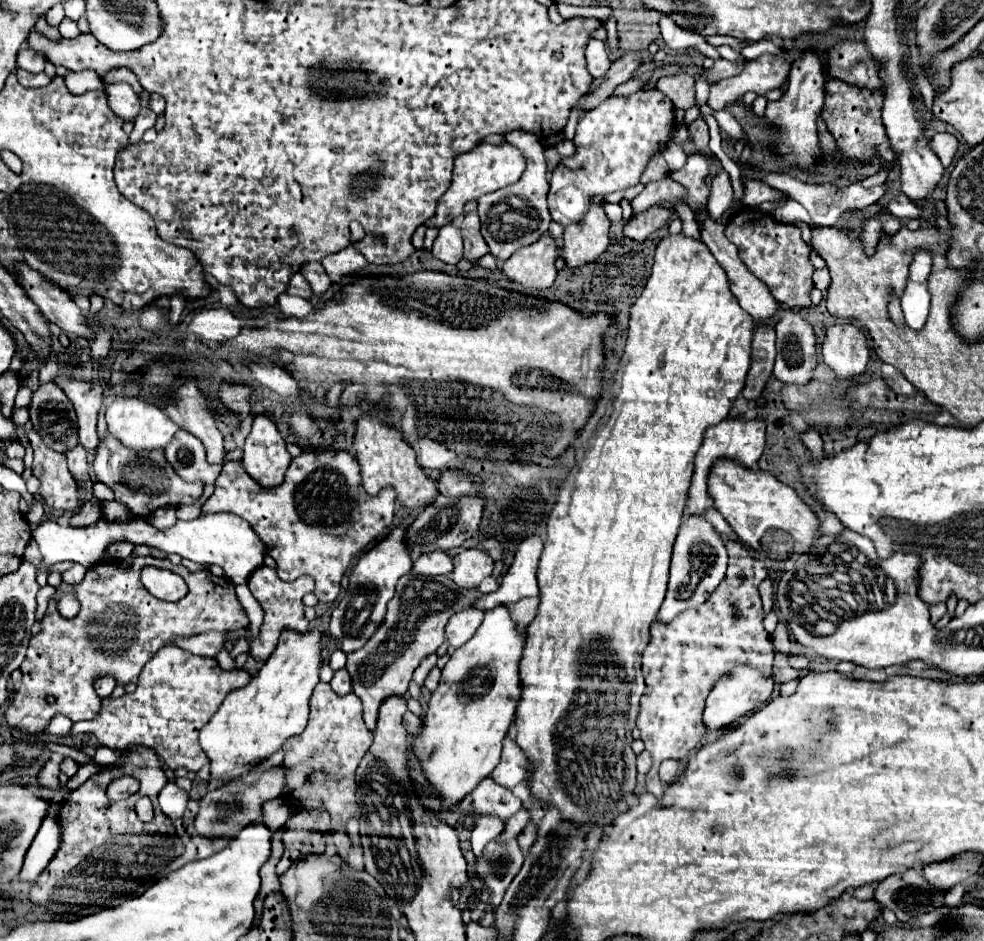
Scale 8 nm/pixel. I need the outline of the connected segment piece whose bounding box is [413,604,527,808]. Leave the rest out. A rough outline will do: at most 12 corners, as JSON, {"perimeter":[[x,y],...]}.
{"perimeter":[[527,630],[457,648],[413,746],[443,808],[499,764]]}

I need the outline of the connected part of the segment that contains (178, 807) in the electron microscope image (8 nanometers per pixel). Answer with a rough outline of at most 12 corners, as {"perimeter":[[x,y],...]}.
{"perimeter":[[173,782],[161,790],[159,806],[173,822],[181,820],[187,792]]}

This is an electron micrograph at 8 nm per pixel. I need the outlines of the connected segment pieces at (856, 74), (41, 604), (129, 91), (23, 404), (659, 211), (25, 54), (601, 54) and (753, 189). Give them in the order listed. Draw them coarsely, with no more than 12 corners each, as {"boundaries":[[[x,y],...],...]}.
{"boundaries":[[[843,42],[829,50],[827,72],[857,88],[883,86],[867,46]],[[50,585],[41,587],[37,593],[36,621],[47,610],[48,601],[56,589]],[[107,84],[111,110],[133,122],[141,100],[129,84]],[[23,386],[17,392],[13,414],[27,408],[31,402],[31,390]],[[651,206],[625,224],[627,238],[643,242],[661,228],[673,208]],[[29,46],[19,50],[17,66],[27,72],[43,72],[45,56]],[[591,40],[585,56],[589,74],[603,78],[611,58],[601,40]],[[741,178],[743,204],[759,206],[765,200],[775,202],[775,188],[761,180]]]}

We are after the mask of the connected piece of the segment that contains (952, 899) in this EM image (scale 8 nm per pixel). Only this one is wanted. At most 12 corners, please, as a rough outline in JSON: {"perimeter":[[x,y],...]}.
{"perimeter":[[961,884],[945,892],[943,904],[957,908],[965,888]]}

